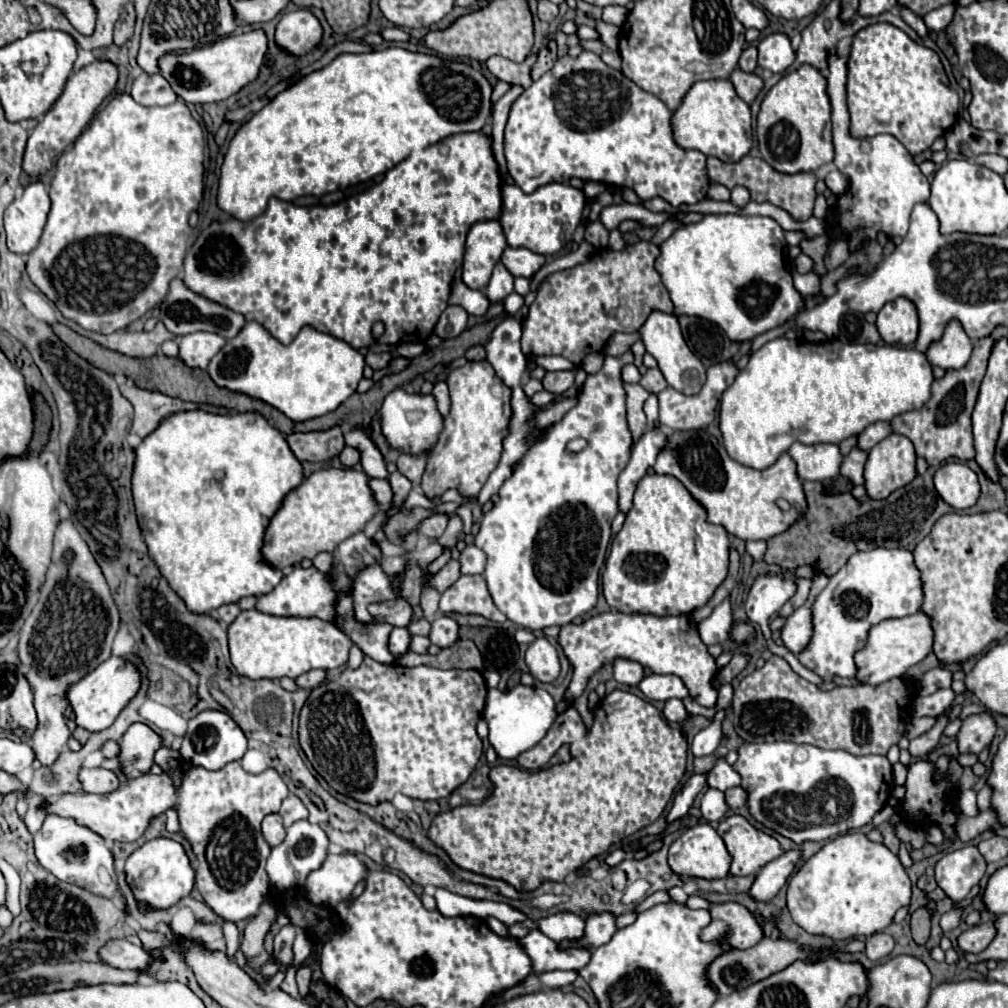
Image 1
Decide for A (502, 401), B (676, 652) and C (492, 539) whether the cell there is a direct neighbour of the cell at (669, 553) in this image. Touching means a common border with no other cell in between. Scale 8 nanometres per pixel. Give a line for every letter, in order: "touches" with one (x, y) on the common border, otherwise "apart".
A: apart
B: touches (650, 613)
C: touches (604, 564)

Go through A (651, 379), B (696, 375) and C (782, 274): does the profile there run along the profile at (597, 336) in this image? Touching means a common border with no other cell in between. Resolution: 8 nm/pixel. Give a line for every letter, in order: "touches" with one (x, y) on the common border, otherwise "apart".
A: apart
B: touches (651, 312)
C: touches (661, 280)

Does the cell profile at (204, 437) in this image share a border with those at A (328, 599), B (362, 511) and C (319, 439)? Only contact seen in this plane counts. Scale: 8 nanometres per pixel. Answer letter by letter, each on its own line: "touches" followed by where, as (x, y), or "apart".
A: touches (272, 589)
B: touches (266, 529)
C: touches (291, 450)

